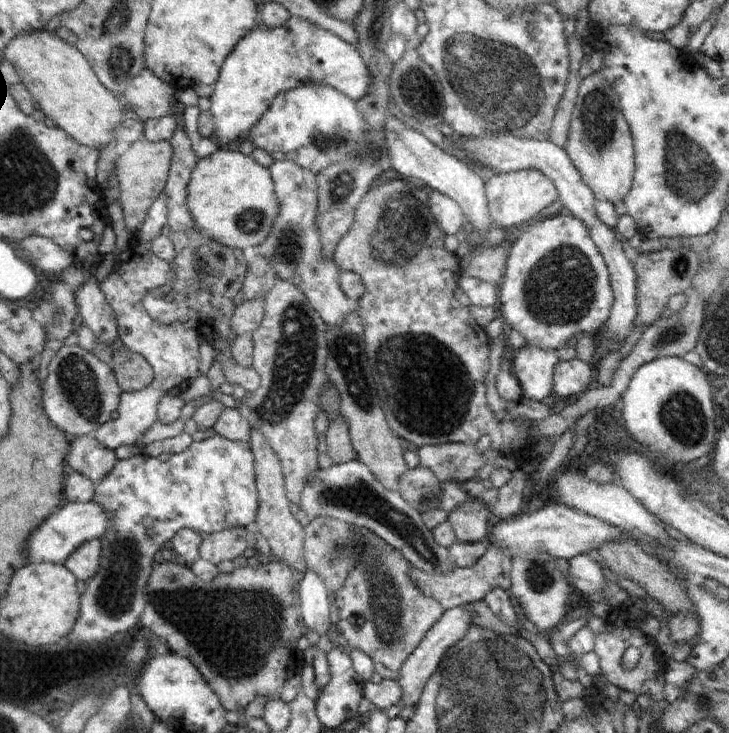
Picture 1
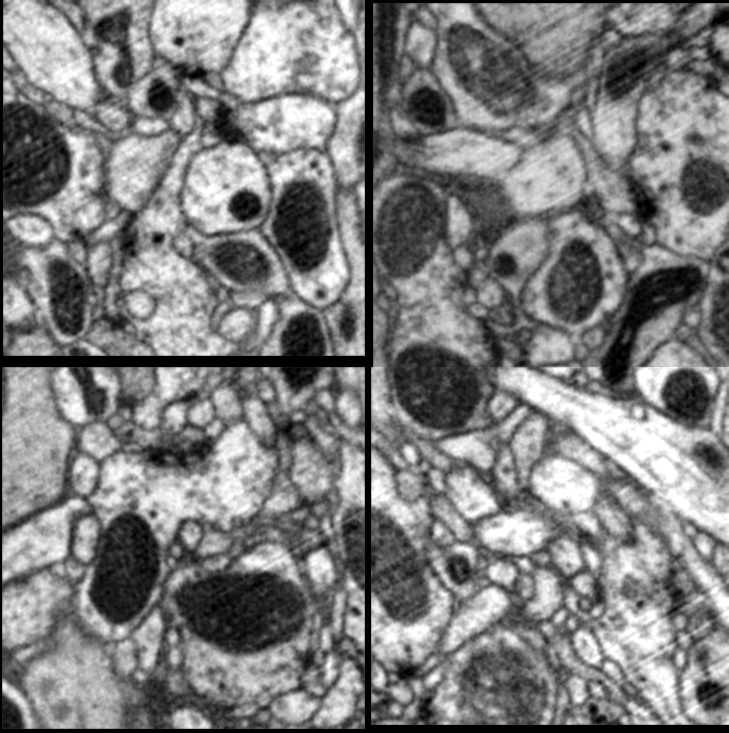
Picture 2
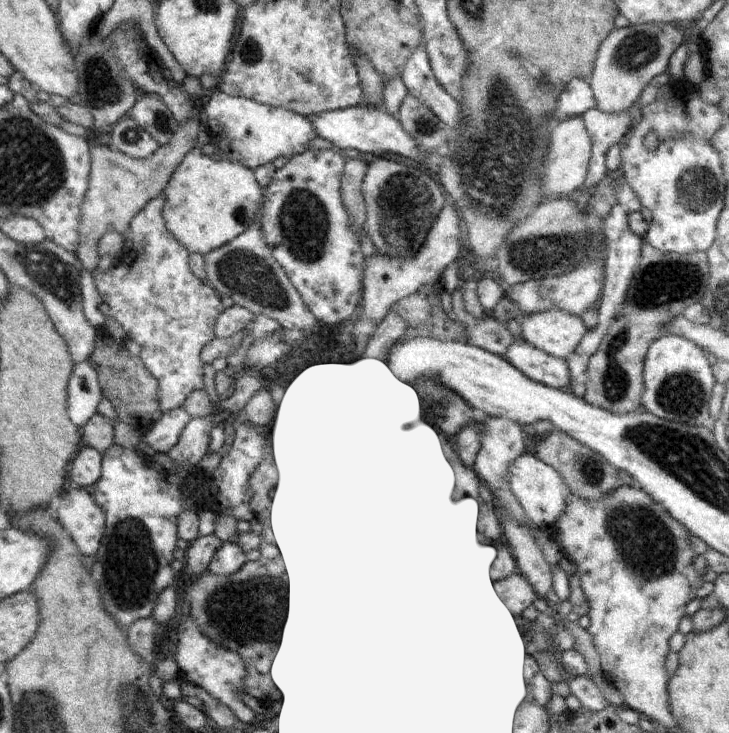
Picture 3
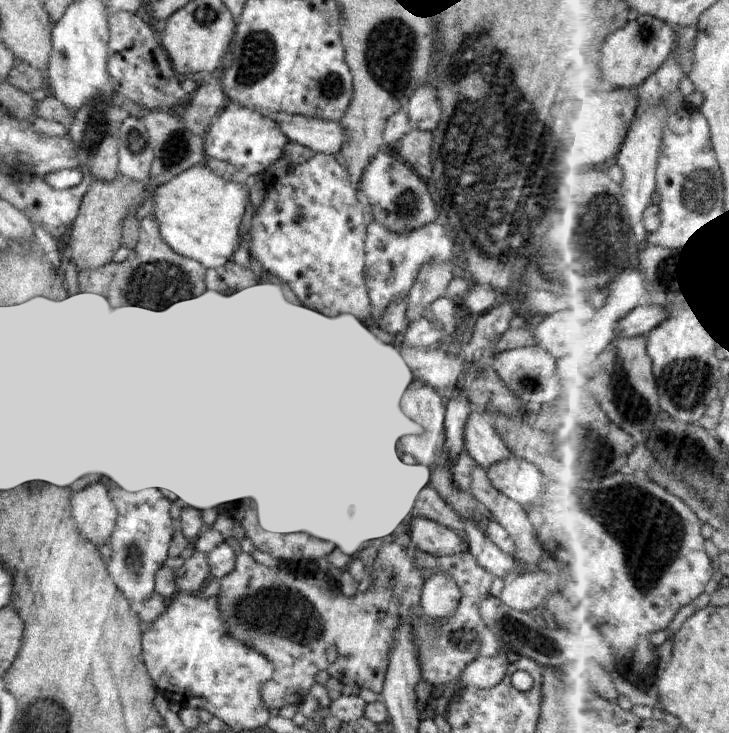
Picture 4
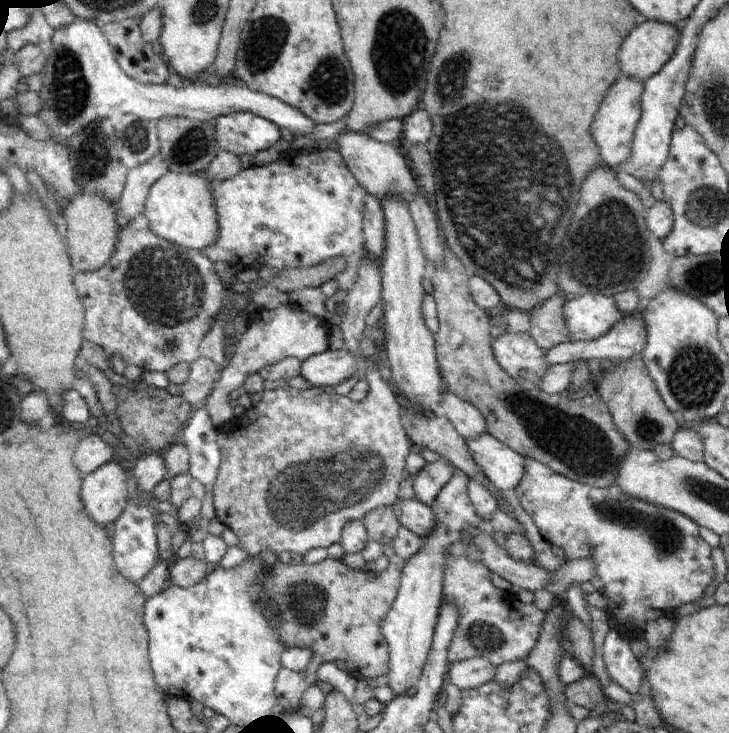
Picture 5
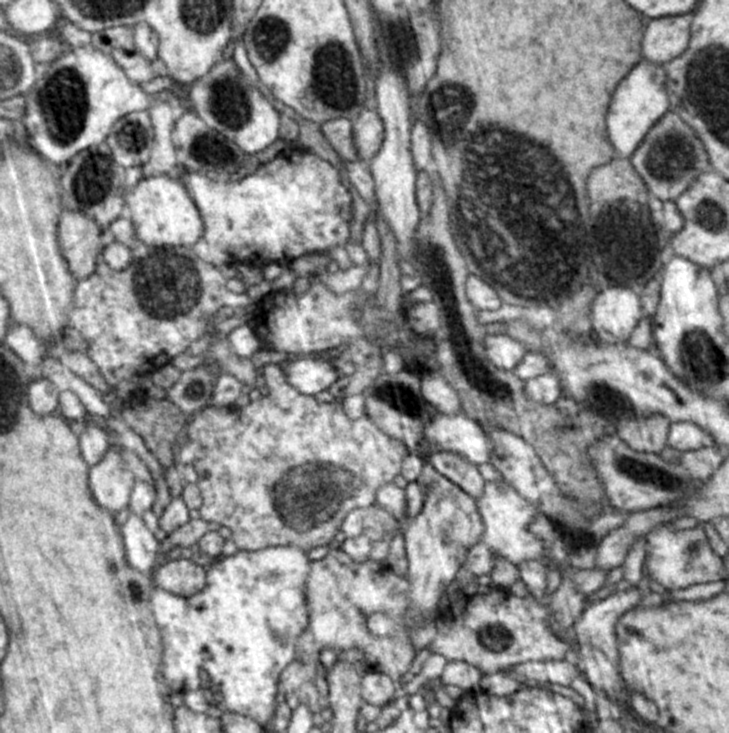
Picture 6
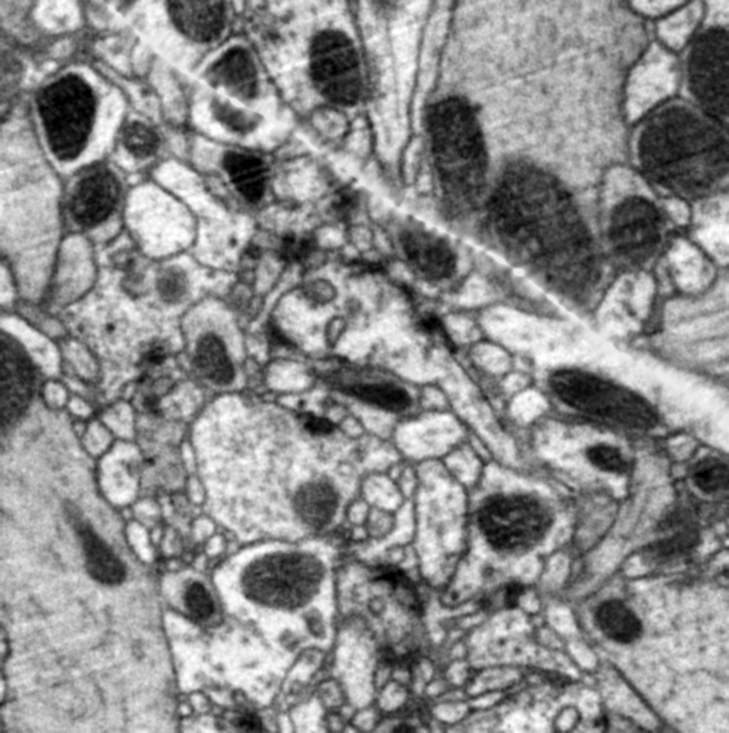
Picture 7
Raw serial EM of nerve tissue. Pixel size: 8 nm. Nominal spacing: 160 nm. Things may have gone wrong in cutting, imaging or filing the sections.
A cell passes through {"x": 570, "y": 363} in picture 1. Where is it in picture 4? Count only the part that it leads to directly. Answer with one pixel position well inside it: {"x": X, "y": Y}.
{"x": 530, "y": 373}

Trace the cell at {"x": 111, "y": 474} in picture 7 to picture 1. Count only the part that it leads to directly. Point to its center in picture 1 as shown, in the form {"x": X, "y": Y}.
{"x": 85, "y": 562}

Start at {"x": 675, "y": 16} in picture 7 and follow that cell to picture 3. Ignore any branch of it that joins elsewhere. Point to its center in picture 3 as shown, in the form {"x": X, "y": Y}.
{"x": 632, "y": 56}

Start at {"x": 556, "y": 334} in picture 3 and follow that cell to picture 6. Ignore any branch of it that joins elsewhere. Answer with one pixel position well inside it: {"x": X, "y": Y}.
{"x": 616, "y": 313}

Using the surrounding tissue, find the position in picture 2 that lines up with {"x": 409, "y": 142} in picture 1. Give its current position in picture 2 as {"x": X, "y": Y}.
{"x": 417, "y": 145}

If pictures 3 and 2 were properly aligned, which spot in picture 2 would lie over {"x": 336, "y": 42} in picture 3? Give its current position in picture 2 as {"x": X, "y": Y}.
{"x": 339, "y": 31}

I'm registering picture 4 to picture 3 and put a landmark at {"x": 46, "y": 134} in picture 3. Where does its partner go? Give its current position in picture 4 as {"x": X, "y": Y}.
{"x": 46, "y": 141}

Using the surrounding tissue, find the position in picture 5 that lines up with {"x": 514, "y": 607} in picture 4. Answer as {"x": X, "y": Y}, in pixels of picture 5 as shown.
{"x": 514, "y": 600}

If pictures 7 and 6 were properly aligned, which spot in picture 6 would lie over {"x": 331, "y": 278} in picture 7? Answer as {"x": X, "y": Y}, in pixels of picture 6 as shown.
{"x": 326, "y": 274}

